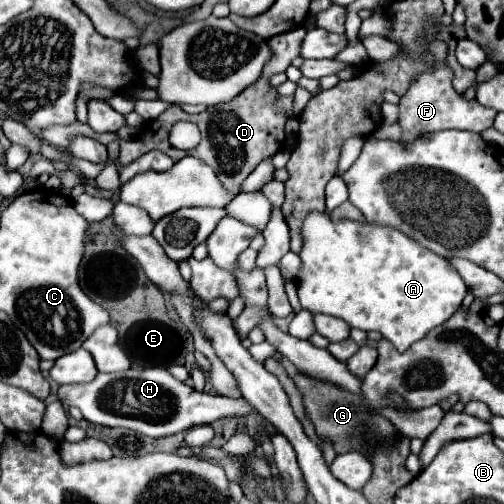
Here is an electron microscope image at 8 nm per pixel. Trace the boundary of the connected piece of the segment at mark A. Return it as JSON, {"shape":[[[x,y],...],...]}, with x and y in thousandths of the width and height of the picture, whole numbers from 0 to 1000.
{"shape":[[[615,421],[599,448],[599,472],[599,532],[591,556],[591,591],[599,611],[615,615],[619,623],[639,619],[679,631],[690,647],[714,651],[722,659],[746,655],[770,671],[790,690],[790,698],[802,698],[857,651],[885,639],[921,595],[925,563],[909,540],[881,512],[837,492],[829,480],[782,452],[710,444],[698,437],[663,444],[647,421]]]}

